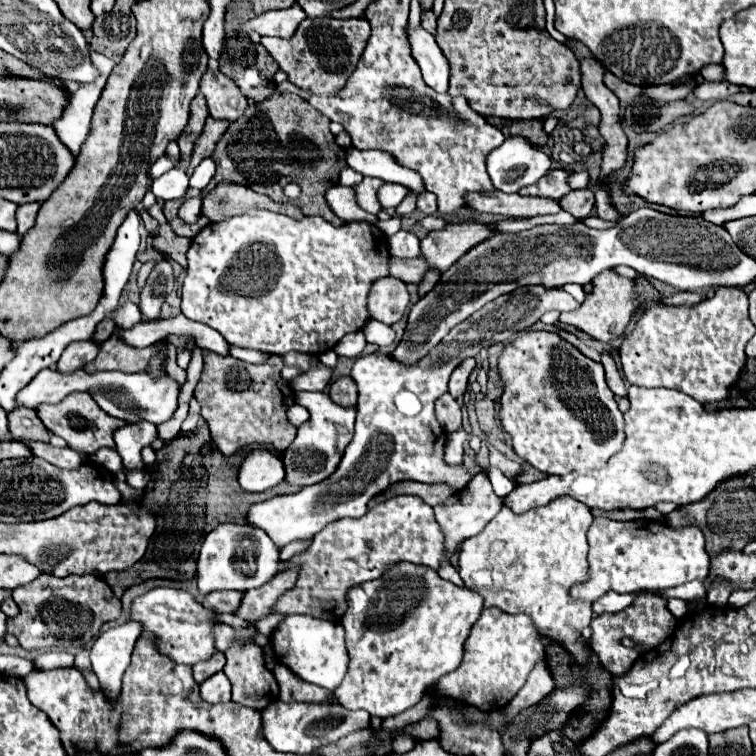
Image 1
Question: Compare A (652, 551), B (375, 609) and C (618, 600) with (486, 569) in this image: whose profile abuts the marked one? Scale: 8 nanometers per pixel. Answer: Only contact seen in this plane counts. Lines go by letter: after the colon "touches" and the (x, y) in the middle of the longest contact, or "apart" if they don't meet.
A: touches (587, 568)
B: touches (477, 593)
C: touches (591, 609)

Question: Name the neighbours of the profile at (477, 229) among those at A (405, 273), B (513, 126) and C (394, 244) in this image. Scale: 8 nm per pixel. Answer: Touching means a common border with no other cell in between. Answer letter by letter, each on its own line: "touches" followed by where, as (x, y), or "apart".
A: touches (425, 261)
B: apart
C: touches (419, 248)

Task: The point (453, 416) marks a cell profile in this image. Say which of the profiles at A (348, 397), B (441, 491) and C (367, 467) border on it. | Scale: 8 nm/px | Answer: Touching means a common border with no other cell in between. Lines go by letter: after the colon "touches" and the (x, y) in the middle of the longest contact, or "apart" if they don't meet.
A: apart
B: apart
C: touches (436, 417)

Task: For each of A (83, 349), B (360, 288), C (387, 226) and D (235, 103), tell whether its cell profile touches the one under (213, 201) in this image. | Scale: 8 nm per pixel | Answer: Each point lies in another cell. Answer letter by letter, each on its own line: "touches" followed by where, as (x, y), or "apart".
A: apart
B: touches (260, 208)
C: apart
D: apart

